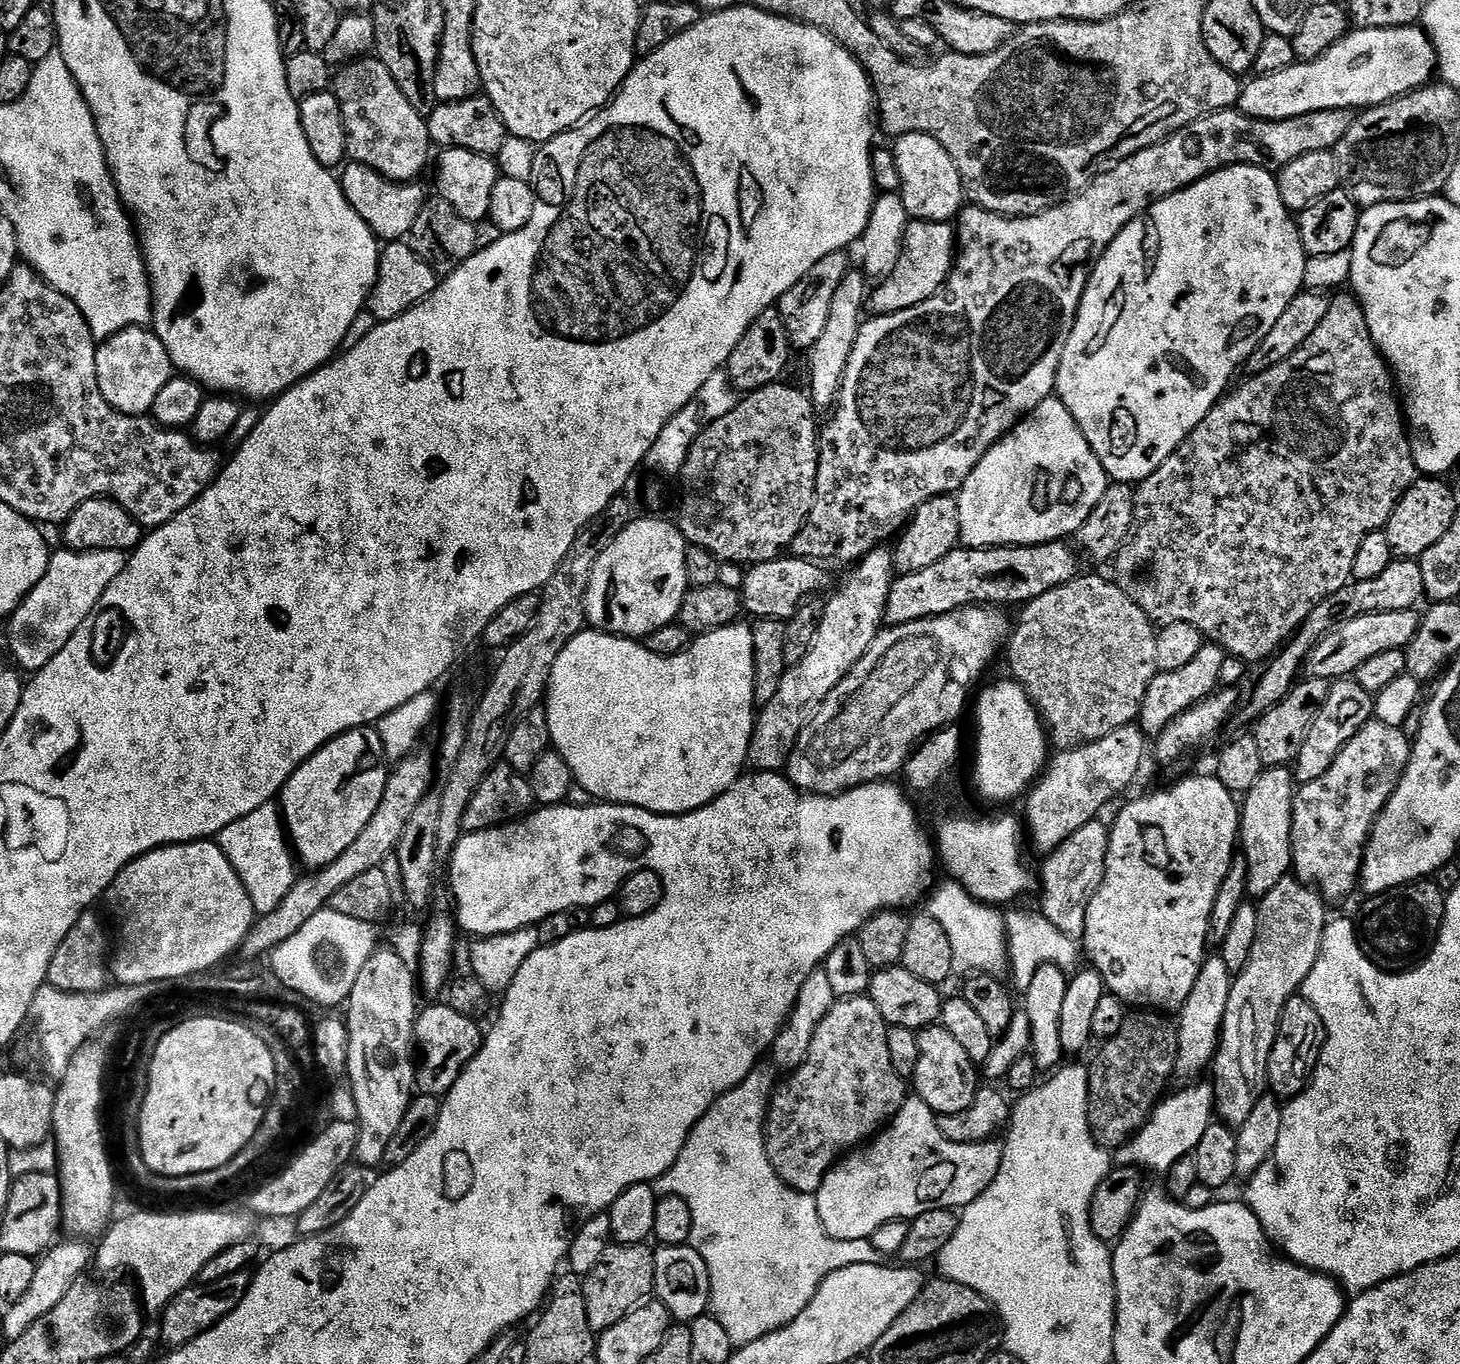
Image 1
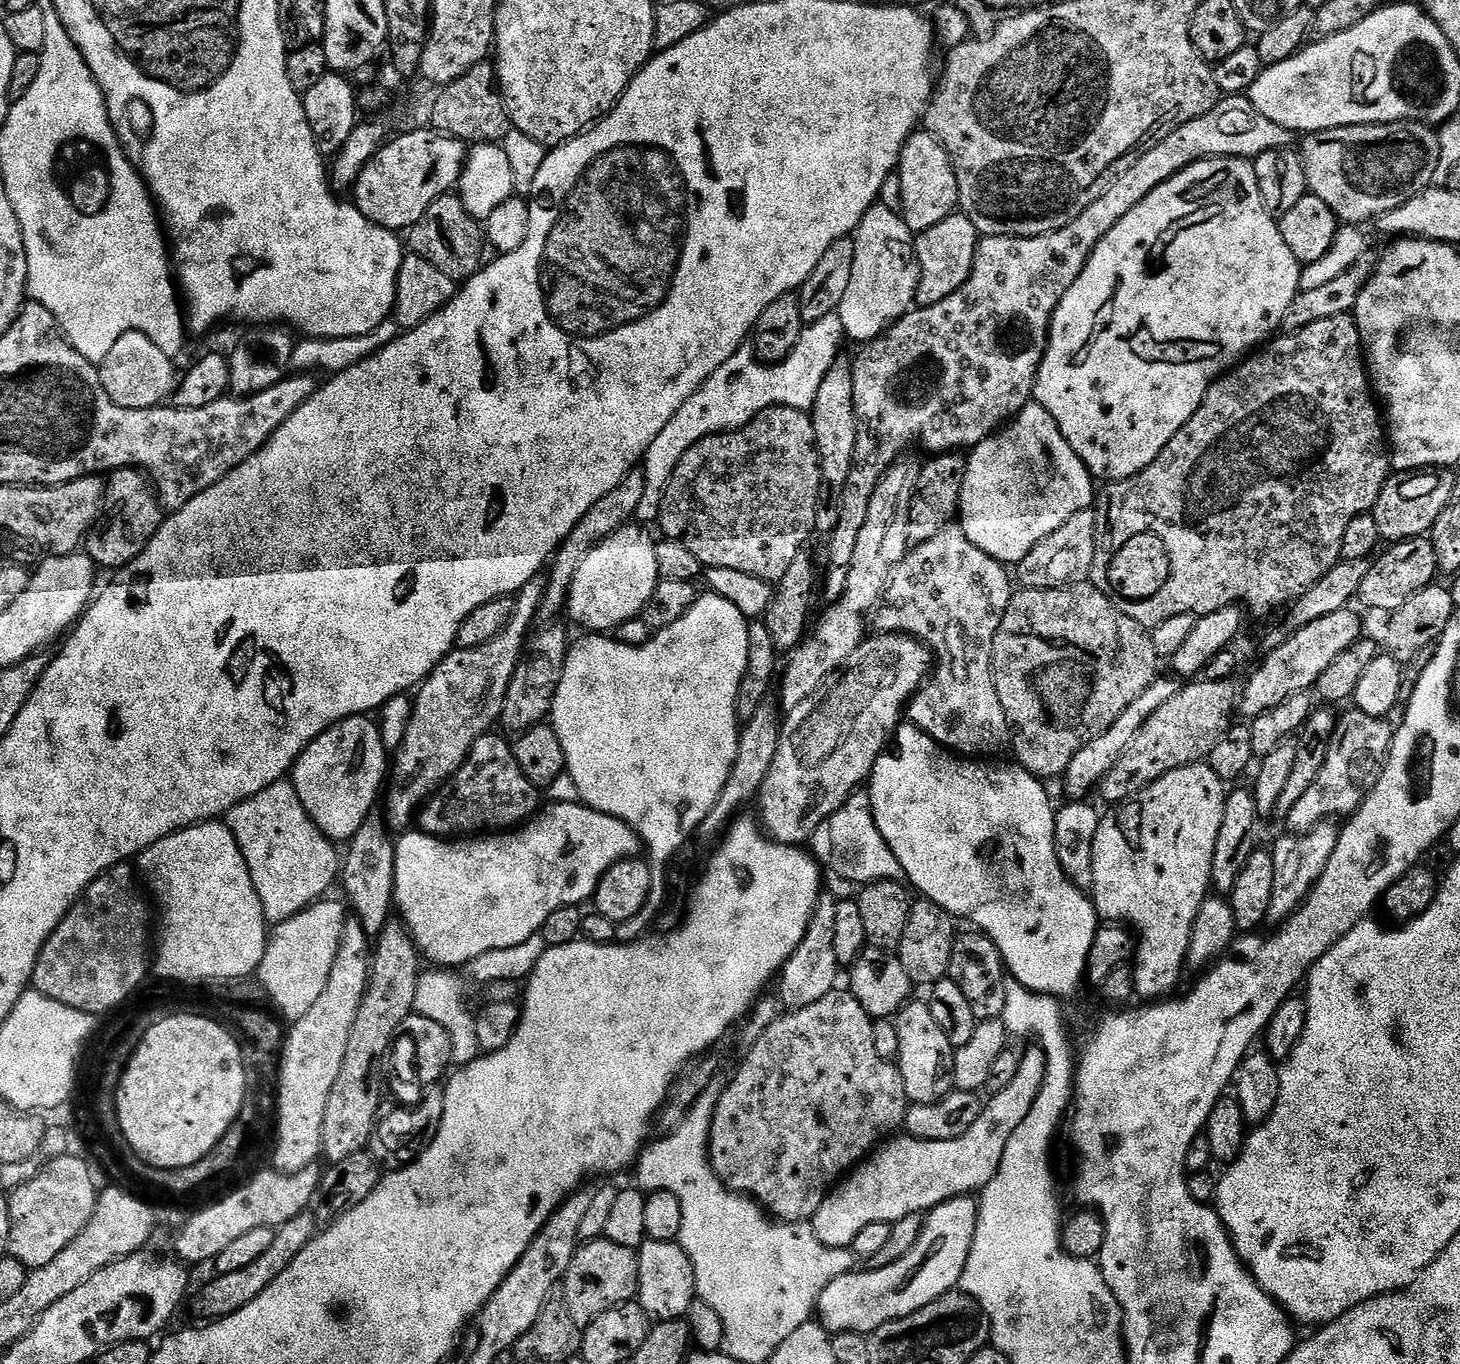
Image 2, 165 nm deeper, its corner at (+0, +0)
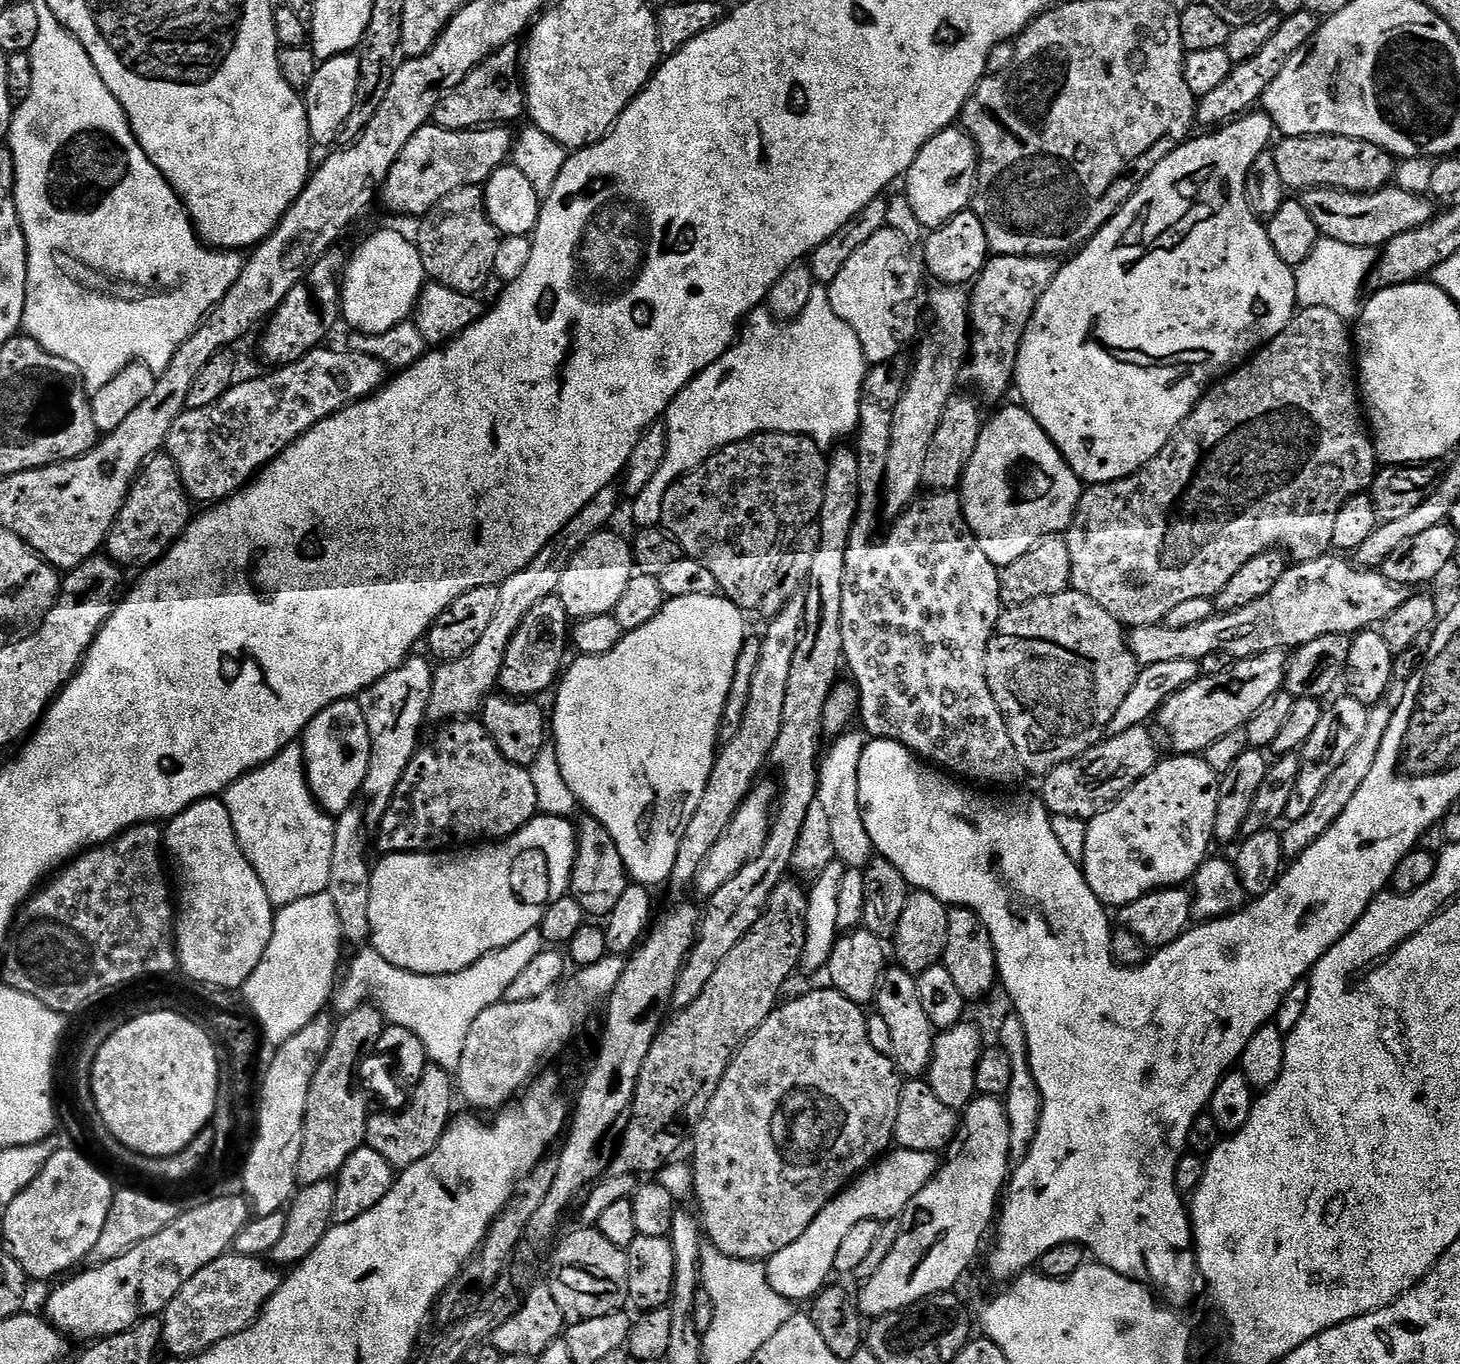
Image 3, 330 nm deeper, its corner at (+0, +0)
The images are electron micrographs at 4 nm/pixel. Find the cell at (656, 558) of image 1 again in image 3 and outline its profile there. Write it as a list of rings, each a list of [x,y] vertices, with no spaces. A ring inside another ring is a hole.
[[[605,530],[591,536],[578,550],[576,557],[568,563],[566,574],[562,574],[558,595],[573,621],[584,620],[587,616],[607,616],[615,613],[633,575],[634,565],[629,541],[615,536],[612,530]]]

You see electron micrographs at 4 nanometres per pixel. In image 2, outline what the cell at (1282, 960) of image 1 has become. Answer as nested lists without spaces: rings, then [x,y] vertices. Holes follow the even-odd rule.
[[[1325,822],[1314,826],[1308,832],[1287,834],[1276,845],[1270,848],[1274,858],[1274,898],[1270,898],[1268,920],[1279,926],[1292,917],[1300,909],[1301,904],[1308,898],[1320,875],[1330,862],[1330,854],[1338,846],[1340,828],[1335,823]]]

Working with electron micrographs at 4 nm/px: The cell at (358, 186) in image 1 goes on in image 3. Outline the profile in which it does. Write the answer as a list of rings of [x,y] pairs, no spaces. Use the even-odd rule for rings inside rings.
[[[431,122],[424,125],[410,142],[402,149],[402,154],[398,154],[398,162],[390,166],[390,174],[386,178],[384,187],[380,189],[379,199],[384,200],[384,204],[392,212],[397,212],[400,216],[424,217],[429,210],[446,194],[450,194],[459,188],[466,186],[483,186],[502,165],[509,163],[512,155],[512,146],[514,143],[513,133],[508,133],[509,129],[504,126],[489,126],[470,132],[451,132],[445,128],[440,128]]]

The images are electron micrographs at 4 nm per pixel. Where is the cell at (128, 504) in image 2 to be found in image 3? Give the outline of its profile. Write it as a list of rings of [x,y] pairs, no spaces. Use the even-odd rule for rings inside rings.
[[[166,454],[150,457],[144,463],[143,470],[136,475],[136,481],[128,492],[126,502],[108,532],[108,559],[125,569],[137,570],[160,563],[161,558],[175,546],[178,537],[188,529],[188,523],[194,519],[192,508],[194,509],[193,501],[184,488],[174,458]]]

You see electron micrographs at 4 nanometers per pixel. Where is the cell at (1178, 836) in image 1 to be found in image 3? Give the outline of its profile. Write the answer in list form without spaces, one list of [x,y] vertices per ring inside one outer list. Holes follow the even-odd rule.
[[[1176,754],[1171,758],[1173,760],[1168,760],[1168,758],[1161,759],[1153,772],[1146,778],[1139,780],[1123,798],[1117,800],[1116,803],[1112,804],[1102,814],[1098,814],[1093,820],[1087,821],[1086,854],[1082,861],[1082,871],[1086,882],[1090,886],[1090,890],[1094,890],[1094,894],[1098,897],[1100,903],[1105,906],[1113,904],[1113,909],[1119,910],[1124,905],[1161,888],[1174,888],[1187,885],[1192,877],[1196,875],[1196,871],[1204,865],[1205,860],[1209,859],[1210,851],[1208,852],[1208,847],[1213,847],[1214,844],[1212,831],[1214,830],[1214,818],[1218,814],[1221,777],[1214,770],[1210,770],[1210,766],[1199,755],[1182,756]]]

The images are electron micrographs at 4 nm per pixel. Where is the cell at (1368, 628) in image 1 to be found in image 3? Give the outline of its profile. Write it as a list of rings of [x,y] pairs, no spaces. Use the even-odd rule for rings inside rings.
[[[1267,652],[1240,658],[1233,663],[1236,664],[1233,668],[1216,672],[1213,676],[1201,675],[1200,679],[1190,686],[1178,690],[1178,694],[1174,694],[1163,704],[1154,717],[1155,723],[1160,723],[1161,730],[1172,735],[1171,751],[1182,756],[1203,754],[1214,742],[1218,742],[1218,738],[1230,734],[1230,730],[1238,730],[1248,725],[1250,718],[1254,718],[1254,714],[1258,714],[1258,710],[1262,710],[1262,706],[1266,706],[1266,702],[1270,702],[1270,698],[1274,698],[1285,687],[1289,661],[1284,652]]]

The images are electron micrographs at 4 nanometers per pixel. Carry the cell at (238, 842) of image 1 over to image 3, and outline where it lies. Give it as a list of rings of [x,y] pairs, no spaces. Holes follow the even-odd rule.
[[[299,743],[288,744],[270,762],[266,762],[261,768],[256,768],[252,772],[247,772],[242,778],[238,778],[238,782],[234,782],[223,792],[222,799],[230,814],[230,822],[234,826],[238,846],[242,846],[242,854],[246,854],[250,866],[254,866],[254,874],[258,874],[258,882],[262,882],[262,890],[266,890],[266,898],[270,898],[273,909],[279,910],[294,902],[302,902],[302,898],[310,898],[314,894],[328,891],[330,858],[334,858],[334,826],[336,822],[329,813],[321,809],[320,805],[316,803],[316,799],[312,797],[312,791],[308,785],[308,775],[304,769],[304,750]]]

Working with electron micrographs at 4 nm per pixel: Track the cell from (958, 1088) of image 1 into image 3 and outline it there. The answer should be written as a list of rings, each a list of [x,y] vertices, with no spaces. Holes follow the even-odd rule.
[[[899,966],[889,967],[880,979],[880,989],[876,992],[874,1008],[886,1021],[886,1027],[890,1030],[894,1046],[891,1058],[900,1071],[901,1077],[923,1077],[932,1064],[932,1051],[937,1033],[932,1027],[930,1018],[926,1018],[926,1010],[922,1007],[922,1001],[918,999],[916,977]]]

